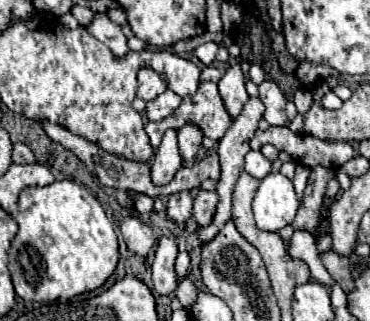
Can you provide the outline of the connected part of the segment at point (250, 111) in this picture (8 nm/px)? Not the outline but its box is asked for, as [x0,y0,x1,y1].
[198,97,264,243]

